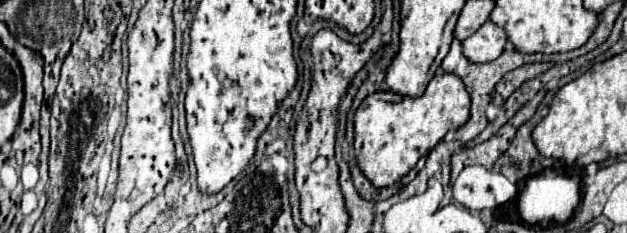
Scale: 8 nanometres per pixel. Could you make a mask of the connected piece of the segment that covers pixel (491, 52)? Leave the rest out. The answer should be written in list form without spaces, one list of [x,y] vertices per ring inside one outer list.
[[[488,20],[470,38],[462,42],[462,52],[472,62],[492,62],[496,60],[508,44],[506,30]]]

